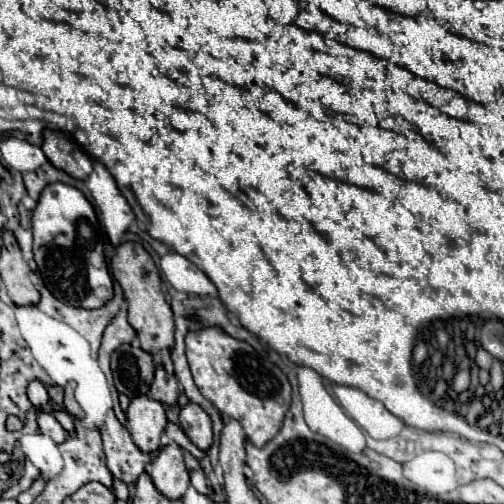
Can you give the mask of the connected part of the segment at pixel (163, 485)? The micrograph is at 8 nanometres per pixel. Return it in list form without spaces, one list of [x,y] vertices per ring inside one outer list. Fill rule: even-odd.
[[[165,446],[159,450],[153,462],[151,480],[165,498],[171,500],[183,498],[185,490],[189,488],[189,472],[185,468],[179,446]]]

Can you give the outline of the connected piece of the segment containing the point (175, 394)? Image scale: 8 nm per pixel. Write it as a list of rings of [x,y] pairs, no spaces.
[[[157,366],[157,370],[155,370],[155,380],[151,384],[149,398],[161,402],[163,406],[177,404],[177,398],[179,398],[179,382],[177,382],[175,376],[167,374],[163,370],[163,366]]]

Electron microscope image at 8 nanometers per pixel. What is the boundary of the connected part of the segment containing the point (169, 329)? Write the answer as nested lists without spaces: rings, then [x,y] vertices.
[[[125,242],[125,244],[117,246],[113,256],[111,256],[111,270],[125,292],[127,312],[129,312],[127,320],[131,322],[133,330],[137,332],[141,348],[151,356],[155,356],[159,350],[173,350],[173,346],[175,346],[173,312],[165,300],[161,274],[155,268],[151,256],[145,252],[145,248],[141,244],[135,244],[135,242]]]

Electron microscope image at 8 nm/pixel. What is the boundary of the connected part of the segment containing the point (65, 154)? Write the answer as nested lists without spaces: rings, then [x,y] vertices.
[[[45,130],[43,132],[43,154],[47,154],[47,160],[67,172],[69,176],[77,178],[77,180],[87,180],[91,170],[93,170],[93,160],[81,150],[81,146],[77,146],[71,138],[63,136],[57,130]]]

